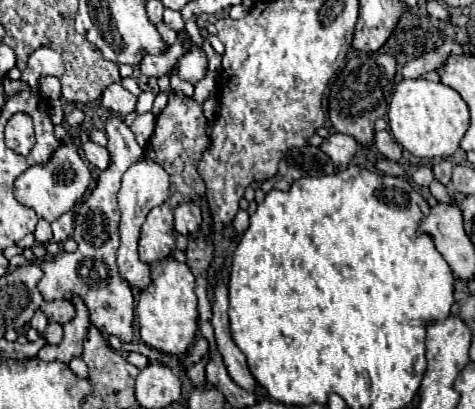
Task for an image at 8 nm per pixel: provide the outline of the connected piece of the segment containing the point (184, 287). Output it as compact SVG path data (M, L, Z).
M153 261L151 263L151 285L141 291L137 303L137 317L139 317L139 333L145 345L185 357L189 347L197 339L197 295L195 295L195 277L185 263L179 261Z

